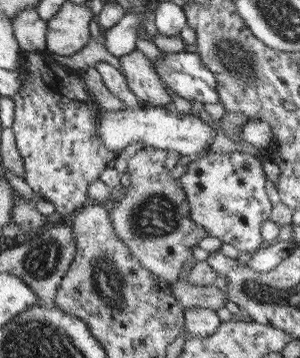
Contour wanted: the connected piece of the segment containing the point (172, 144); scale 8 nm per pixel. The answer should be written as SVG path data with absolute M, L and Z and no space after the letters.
M138 104L136 109L122 111L100 109L100 114L94 119L103 144L114 153L132 142L142 147L149 145L156 149L172 150L189 159L197 151L208 149L217 134L216 125L210 125L192 114L178 114L172 106L144 107Z

